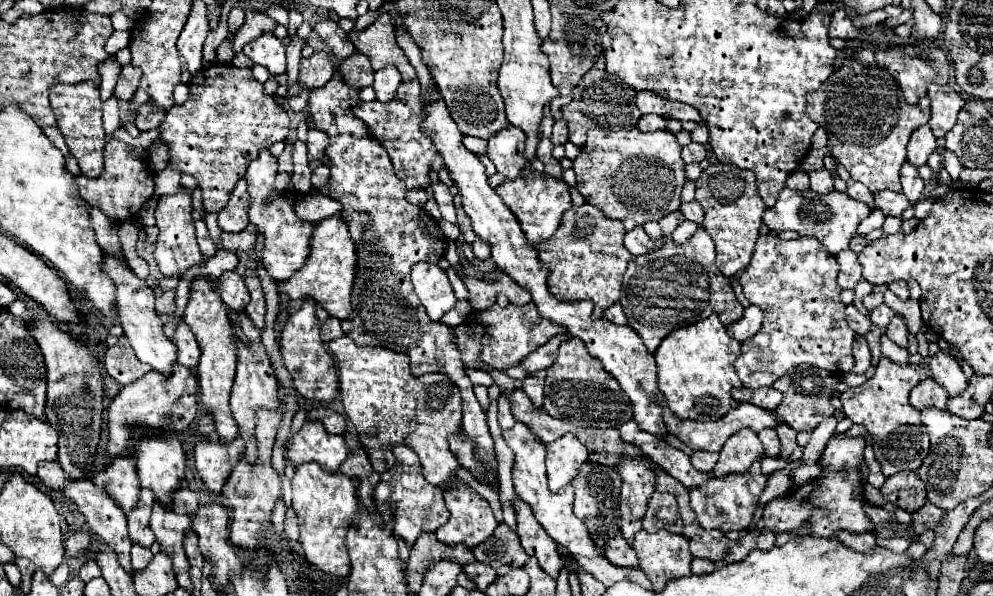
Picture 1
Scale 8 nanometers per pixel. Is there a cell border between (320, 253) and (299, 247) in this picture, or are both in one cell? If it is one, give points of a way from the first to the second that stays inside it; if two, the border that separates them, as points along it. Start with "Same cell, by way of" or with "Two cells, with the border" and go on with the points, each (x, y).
Two cells, with the border (278, 285), (289, 280), (297, 270), (300, 270), (307, 263), (313, 230), (316, 230), (317, 224)

